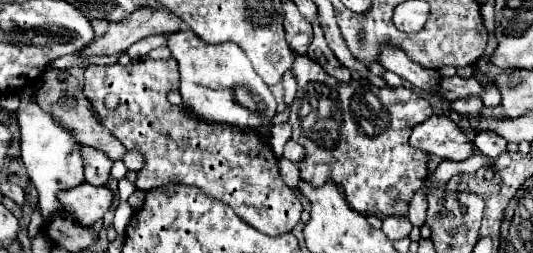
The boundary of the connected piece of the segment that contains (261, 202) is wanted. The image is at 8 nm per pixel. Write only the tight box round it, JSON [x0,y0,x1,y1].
[85,58,303,236]

